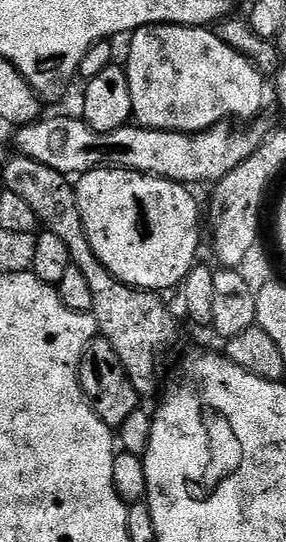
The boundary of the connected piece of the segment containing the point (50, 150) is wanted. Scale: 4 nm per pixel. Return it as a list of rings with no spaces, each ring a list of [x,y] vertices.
[[[57,115],[54,119],[42,117],[36,123],[16,128],[16,150],[22,155],[39,161],[59,173],[70,177],[80,177],[100,167],[114,167],[124,171],[138,171],[144,175],[157,175],[176,183],[216,184],[235,165],[247,161],[251,153],[269,136],[270,124],[253,121],[242,131],[232,131],[228,122],[218,123],[216,127],[196,135],[183,135],[178,131],[160,131],[130,125],[115,129],[115,133],[95,133],[85,123],[84,118],[72,119],[69,115]]]

